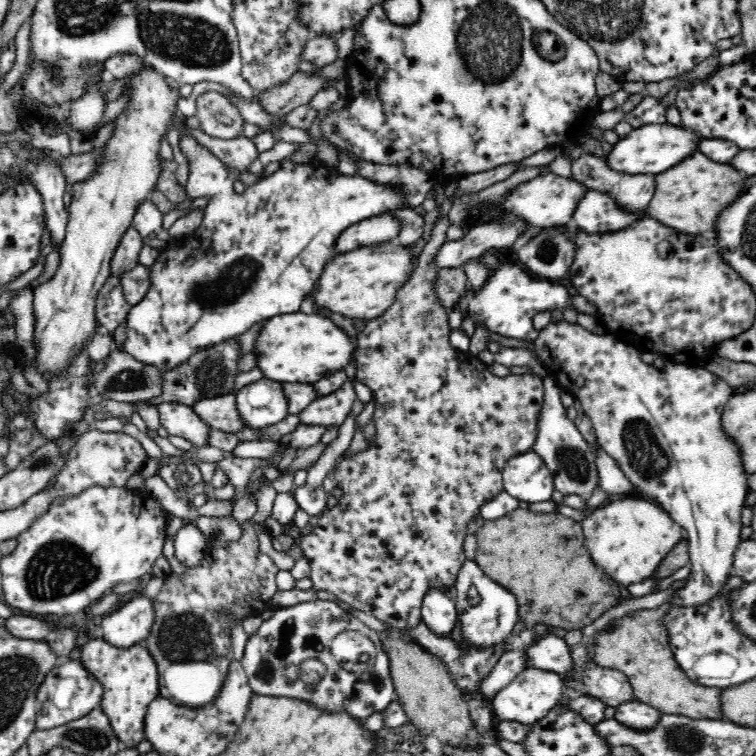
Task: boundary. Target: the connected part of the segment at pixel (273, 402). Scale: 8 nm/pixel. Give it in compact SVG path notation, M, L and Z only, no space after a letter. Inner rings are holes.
M262 377L235 393L244 426L262 429L288 416L288 401L282 383Z

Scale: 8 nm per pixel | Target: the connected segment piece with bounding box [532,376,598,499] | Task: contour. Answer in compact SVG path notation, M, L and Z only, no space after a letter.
M541 377L543 380L543 406L536 422L536 440L532 450L540 455L545 466L552 473L553 483L558 492L564 496L578 494L588 498L598 488L598 473L596 457L590 451L587 440L577 429L575 421L570 421L566 415L566 407L561 401L561 390L552 378Z

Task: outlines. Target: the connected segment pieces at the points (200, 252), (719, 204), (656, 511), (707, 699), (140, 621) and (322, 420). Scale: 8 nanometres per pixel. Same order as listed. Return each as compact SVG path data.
M179 132L178 146L185 154L188 166L189 177L186 182L185 191L189 198L204 204L204 219L200 227L192 232L190 235L186 235L178 240L171 241L162 250L159 250L159 255L150 269L150 288L148 292L144 294L144 298L130 307L128 314L126 314L126 320L124 322L127 326L126 342L124 342L124 348L122 350L131 354L136 360L144 362L148 365L156 366L162 369L164 372L174 369L181 362L187 361L197 350L206 348L218 344L222 341L228 341L233 338L238 338L244 332L247 332L256 326L276 316L278 314L290 314L292 312L302 310L303 303L306 301L306 296L310 296L312 292L316 292L316 282L320 280L320 274L325 270L325 267L338 255L335 250L336 238L341 236L341 233L348 229L351 225L358 222L367 220L368 218L383 215L387 210L400 210L404 209L403 194L397 188L391 188L390 186L381 186L380 184L372 181L372 179L364 178L358 174L347 176L342 175L335 169L327 168L324 166L321 169L310 167L310 165L292 164L292 161L286 157L280 161L280 167L271 175L260 179L253 186L246 187L243 194L237 194L233 190L234 175L232 171L228 170L227 164L224 164L210 149L204 147L202 143L198 143L192 135Z
M699 150L656 175L656 189L646 208L648 217L683 234L714 235L720 212L736 203L749 176L730 163L714 162Z
M616 497L582 520L582 528L592 560L602 572L623 586L650 578L664 556L684 537L683 528L646 497Z
M663 603L655 609L639 609L631 615L624 615L619 623L610 630L596 632L593 637L597 637L595 644L595 653L592 655L597 666L604 669L618 670L622 672L630 682L635 699L640 703L648 704L661 714L682 714L690 718L712 718L725 720L720 710L720 688L706 688L694 684L686 672L680 669L671 649L667 628L663 621L663 616L669 611L670 606Z
M138 590L137 596L119 610L102 618L102 638L114 647L129 647L143 643L154 622L154 605L148 596Z
M346 378L344 385L336 392L326 396L319 396L314 402L310 402L298 414L300 423L310 426L322 425L333 432L344 422L344 418L348 418L356 398L352 381Z

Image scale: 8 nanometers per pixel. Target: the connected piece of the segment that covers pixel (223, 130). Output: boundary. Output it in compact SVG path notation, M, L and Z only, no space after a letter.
M205 90L196 102L196 111L201 129L210 136L230 140L242 135L244 117L228 97L217 91Z

